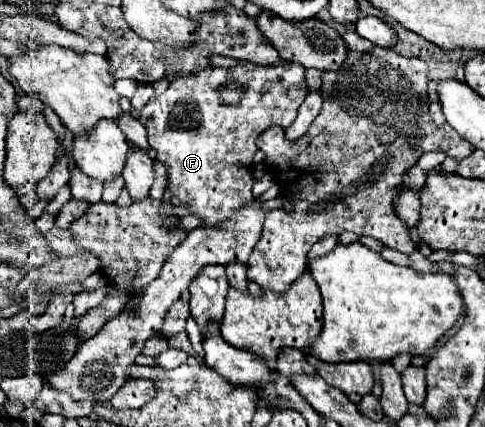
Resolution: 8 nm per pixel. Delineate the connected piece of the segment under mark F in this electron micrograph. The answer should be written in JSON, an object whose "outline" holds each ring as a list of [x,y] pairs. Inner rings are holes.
{"outline":[[[239,62],[233,68],[207,68],[199,70],[199,74],[189,74],[185,78],[177,78],[169,84],[169,88],[161,94],[151,98],[145,108],[141,110],[141,124],[147,128],[149,146],[155,148],[157,160],[169,166],[169,190],[173,196],[179,198],[181,204],[191,206],[191,214],[201,218],[201,226],[221,224],[231,216],[233,210],[249,204],[253,200],[251,194],[251,164],[257,152],[255,140],[257,136],[267,130],[269,126],[287,128],[307,96],[305,84],[305,68],[279,62],[279,66],[255,66],[253,62]],[[227,82],[245,84],[245,98],[237,106],[223,106],[217,98],[217,88]]]}

